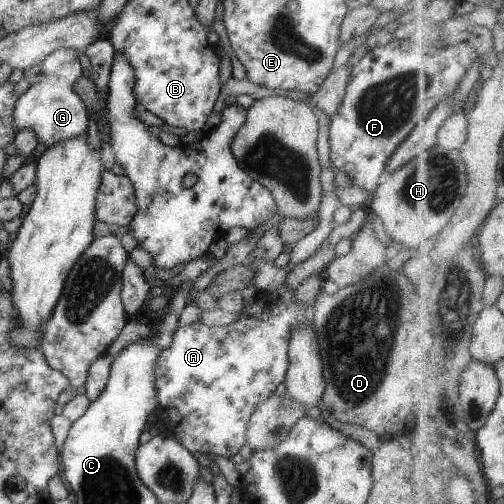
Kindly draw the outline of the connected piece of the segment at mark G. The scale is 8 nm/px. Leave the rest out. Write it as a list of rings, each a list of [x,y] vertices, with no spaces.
[[[59,48],[48,54],[39,65],[41,80],[29,85],[21,96],[17,97],[11,122],[15,131],[29,128],[35,132],[37,143],[43,146],[53,146],[55,142],[77,138],[85,134],[87,128],[87,115],[85,105],[79,95],[73,91],[75,80],[84,71],[78,59],[77,49]]]

